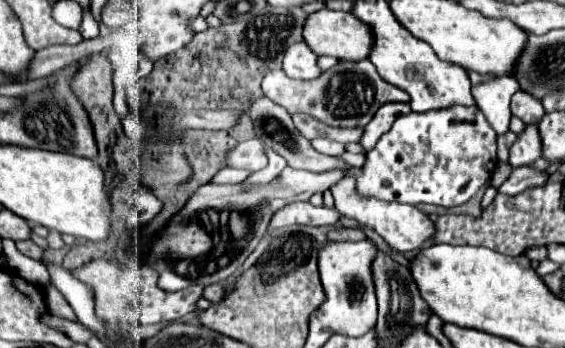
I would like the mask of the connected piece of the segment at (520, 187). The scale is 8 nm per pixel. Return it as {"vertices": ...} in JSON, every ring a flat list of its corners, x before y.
{"vertices":[[519,167,513,169,509,181,505,181,499,191,507,193,507,195,517,195,521,191,533,189,533,187,541,187,549,181,549,173,547,171,539,171,535,167]]}

